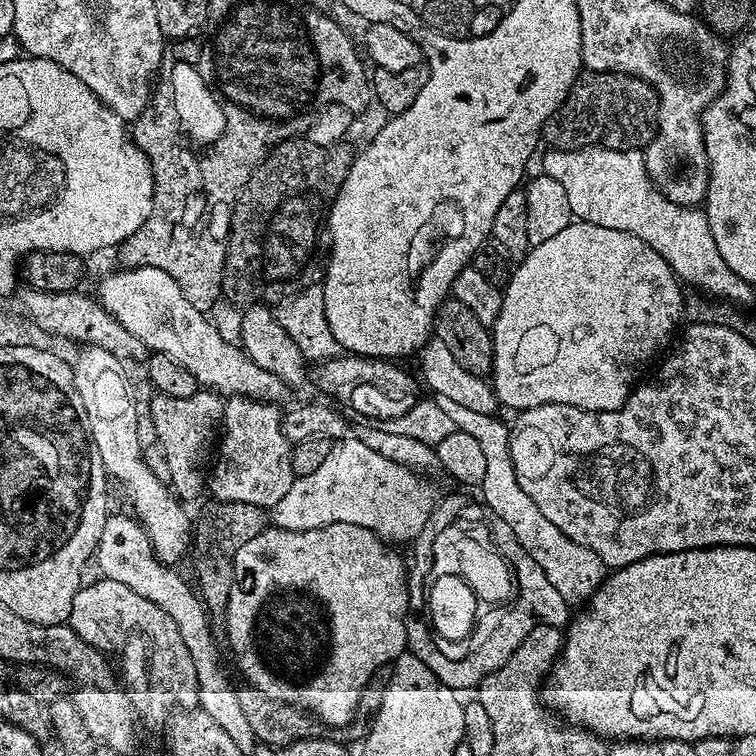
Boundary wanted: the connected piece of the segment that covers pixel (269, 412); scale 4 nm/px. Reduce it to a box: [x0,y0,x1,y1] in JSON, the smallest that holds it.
[210,396,292,510]

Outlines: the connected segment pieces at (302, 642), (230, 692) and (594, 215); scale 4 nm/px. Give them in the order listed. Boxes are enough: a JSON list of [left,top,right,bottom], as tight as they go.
[[222,524,409,728],[94,514,257,749],[543,148,753,304]]

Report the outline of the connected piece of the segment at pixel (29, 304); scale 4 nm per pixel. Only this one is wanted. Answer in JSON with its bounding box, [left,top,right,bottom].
[19,287,150,362]

